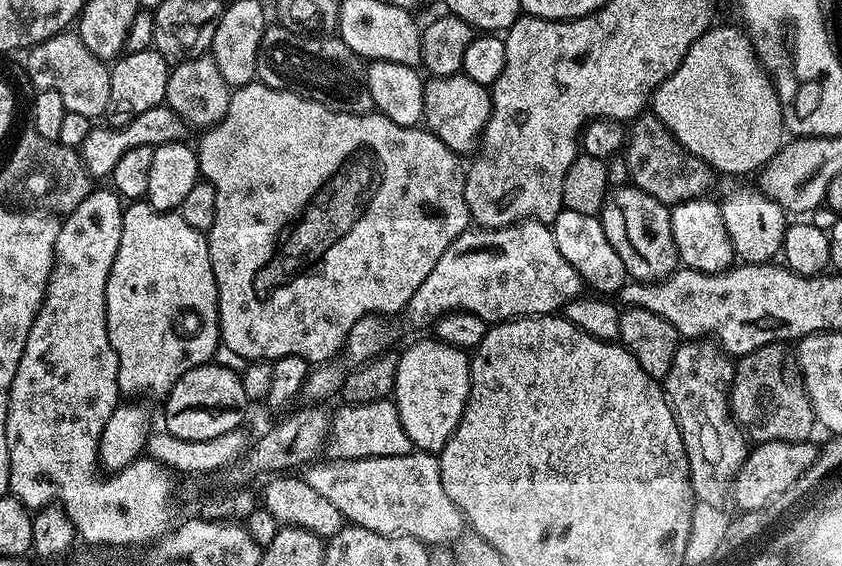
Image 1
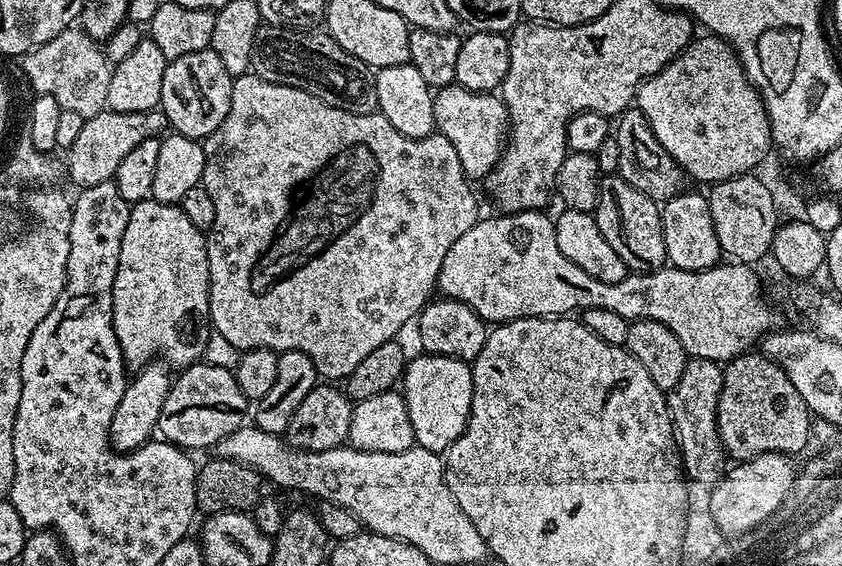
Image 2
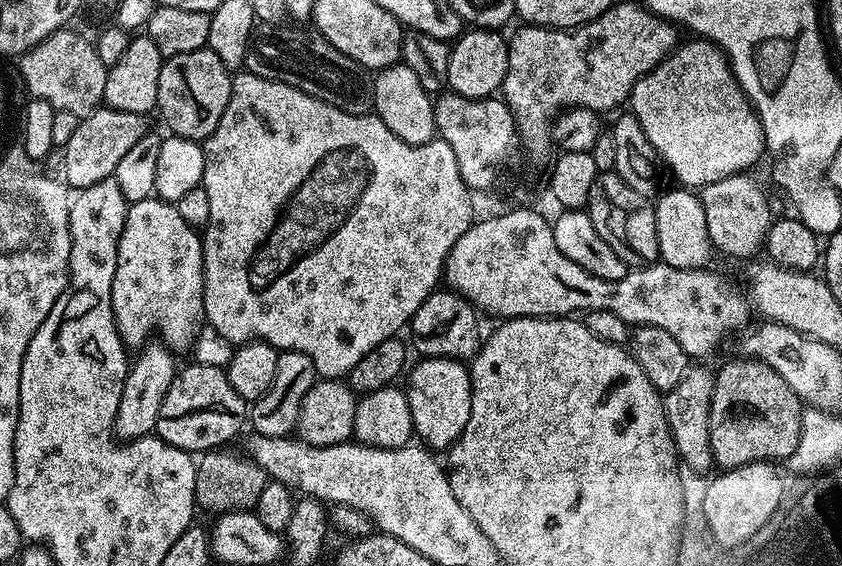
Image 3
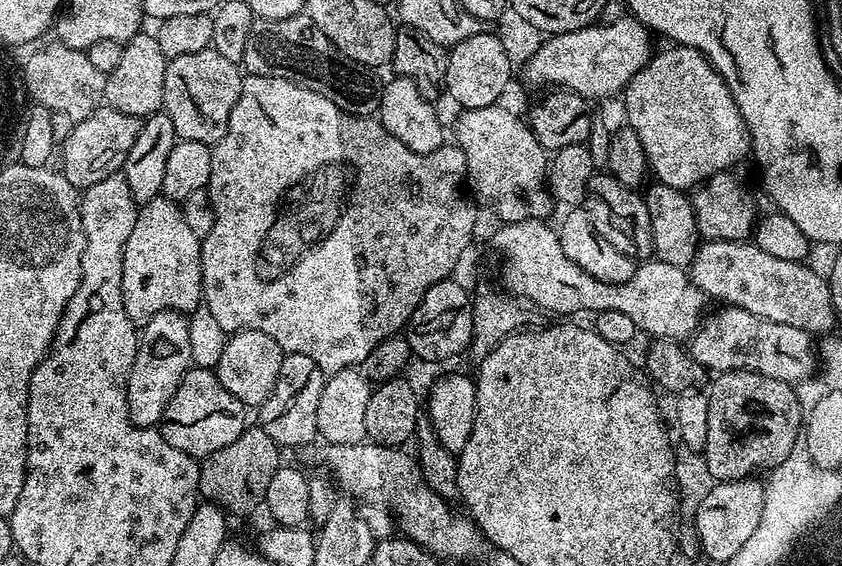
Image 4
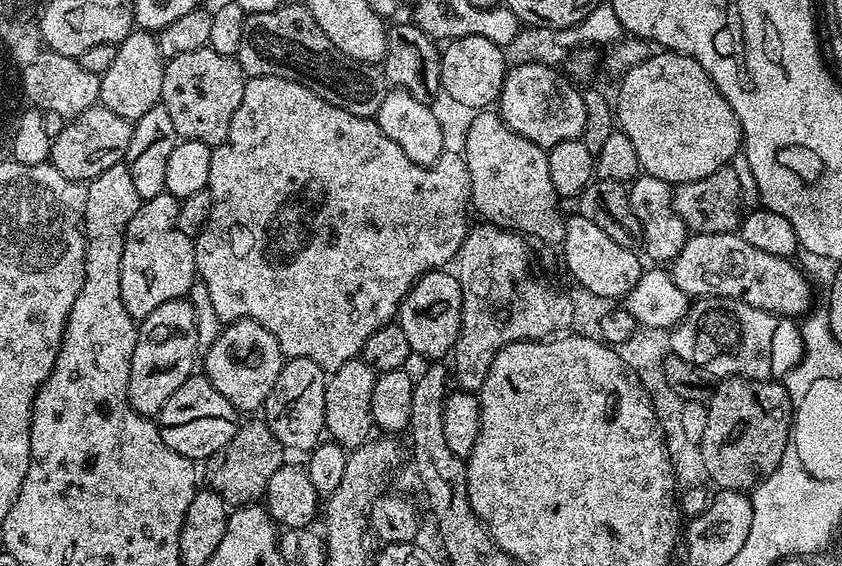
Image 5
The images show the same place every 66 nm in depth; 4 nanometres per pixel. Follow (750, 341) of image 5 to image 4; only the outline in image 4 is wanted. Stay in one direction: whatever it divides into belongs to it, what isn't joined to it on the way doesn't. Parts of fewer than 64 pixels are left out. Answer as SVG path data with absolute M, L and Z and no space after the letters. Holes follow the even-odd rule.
M731 306L717 308L720 308L717 312L709 311L701 319L699 328L690 337L691 354L701 368L713 368L716 374L734 370L757 372L793 386L799 385L799 380L807 381L817 371L818 352L813 337L798 330L798 326L782 326L782 322L758 318L758 314L750 314L750 310Z

